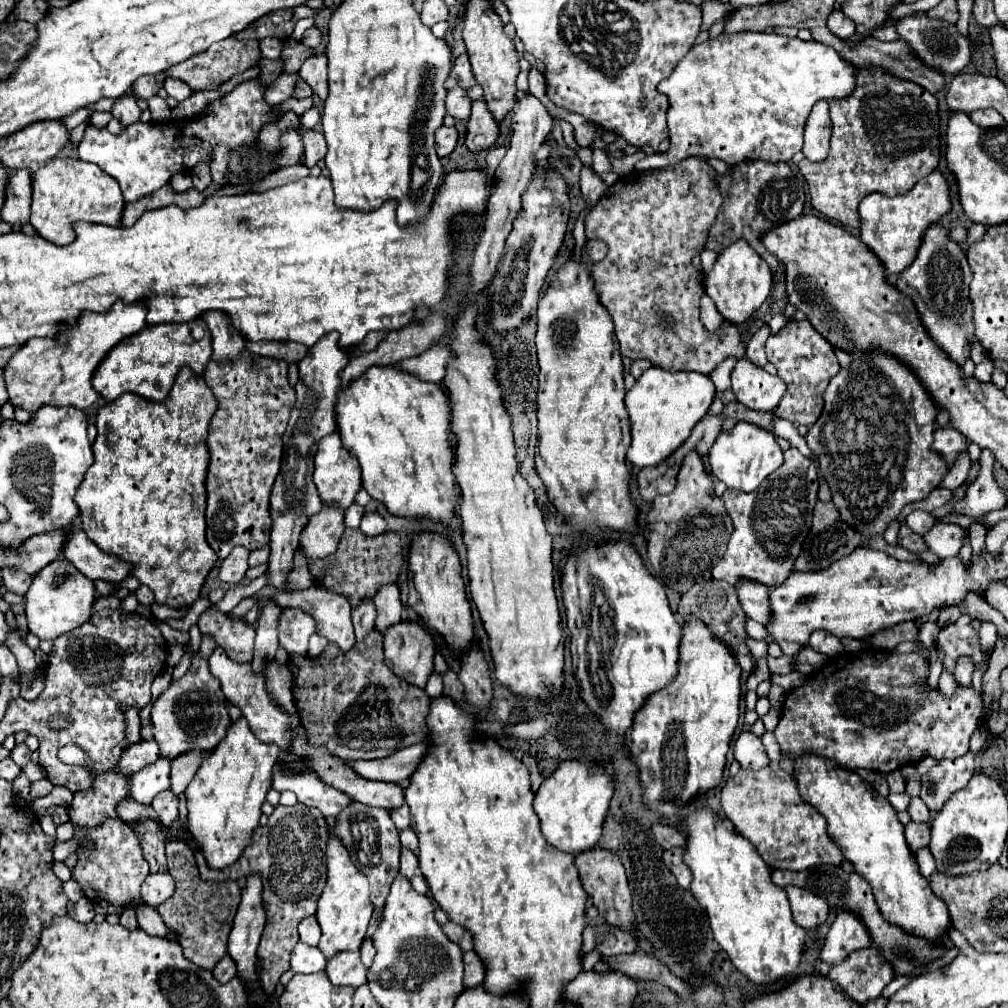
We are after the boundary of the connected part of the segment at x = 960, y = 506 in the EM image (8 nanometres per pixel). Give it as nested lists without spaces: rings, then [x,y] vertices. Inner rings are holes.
[[[983,451],[981,471],[979,471],[977,479],[969,485],[965,497],[959,499],[951,507],[953,513],[977,519],[983,513],[1007,507],[1007,497],[1005,497],[1003,489],[999,489],[995,477],[993,477],[993,463],[995,463],[995,457],[989,451]]]

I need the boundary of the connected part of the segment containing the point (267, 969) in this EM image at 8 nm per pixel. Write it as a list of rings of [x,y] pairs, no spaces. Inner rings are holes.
[[[277,805],[265,827],[253,833],[253,843],[243,851],[243,859],[221,871],[211,869],[201,851],[195,851],[195,859],[205,881],[237,881],[239,877],[259,875],[263,881],[263,907],[267,913],[267,925],[259,943],[261,983],[267,993],[275,991],[279,977],[289,969],[291,949],[299,941],[297,925],[317,911],[317,901],[323,893],[327,879],[325,845],[329,839],[329,825],[319,809],[307,809],[307,805],[283,807]]]

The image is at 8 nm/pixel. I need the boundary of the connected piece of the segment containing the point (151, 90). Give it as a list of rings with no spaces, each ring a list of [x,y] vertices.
[[[157,73],[155,77],[139,77],[139,81],[135,81],[135,85],[133,85],[135,97],[151,99],[153,95],[157,95],[157,91],[161,89],[165,79],[167,79],[167,73]]]

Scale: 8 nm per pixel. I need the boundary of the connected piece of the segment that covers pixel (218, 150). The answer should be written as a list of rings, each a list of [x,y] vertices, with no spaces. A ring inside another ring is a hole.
[[[251,79],[227,93],[223,103],[213,101],[201,115],[191,119],[165,121],[163,125],[135,123],[121,133],[109,133],[107,127],[95,127],[93,123],[87,123],[83,141],[77,147],[79,159],[99,165],[107,175],[117,179],[125,201],[139,201],[151,195],[153,191],[167,185],[175,173],[191,171],[193,165],[211,155],[213,161],[209,167],[213,181],[223,183],[229,167],[229,153],[233,149],[239,151],[253,147],[259,129],[265,123],[279,119],[279,115],[273,115],[273,107],[265,103],[263,93],[265,87],[257,79]]]

